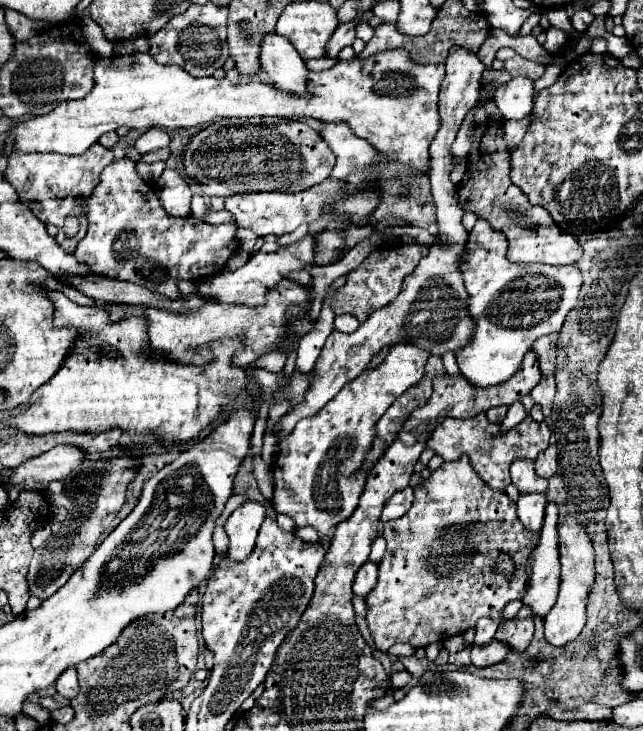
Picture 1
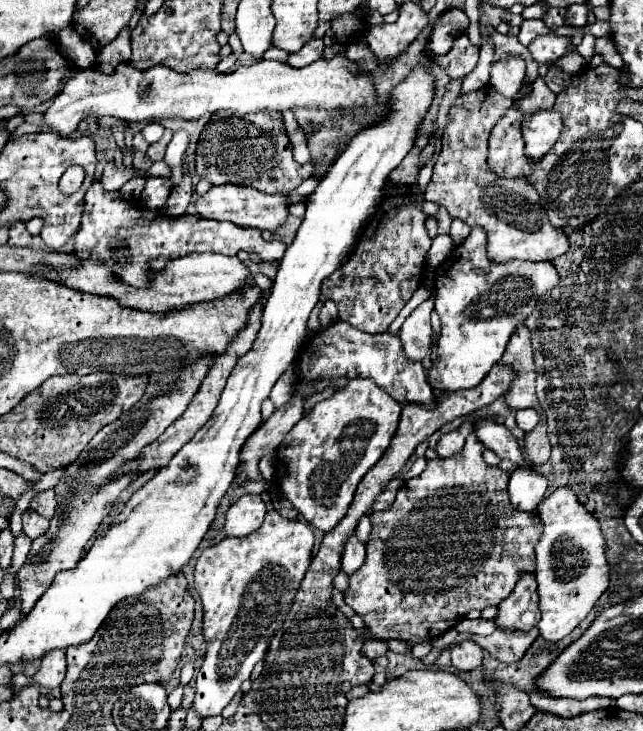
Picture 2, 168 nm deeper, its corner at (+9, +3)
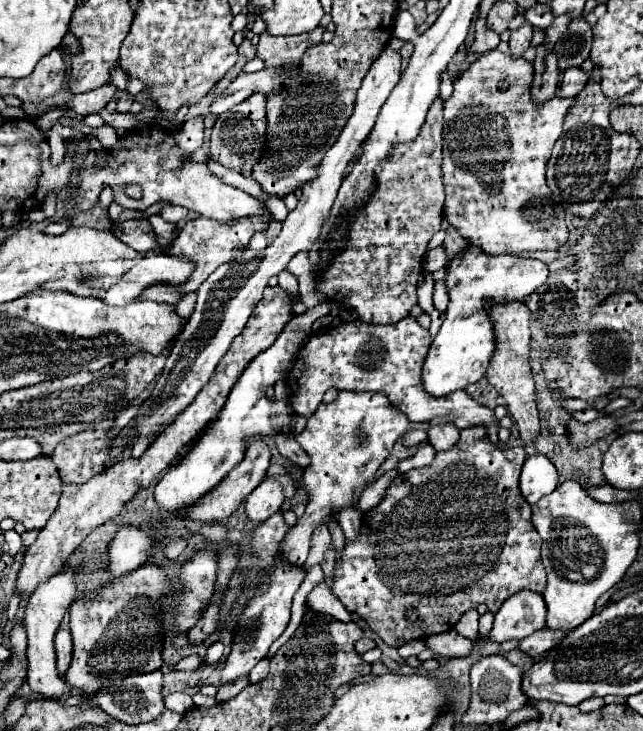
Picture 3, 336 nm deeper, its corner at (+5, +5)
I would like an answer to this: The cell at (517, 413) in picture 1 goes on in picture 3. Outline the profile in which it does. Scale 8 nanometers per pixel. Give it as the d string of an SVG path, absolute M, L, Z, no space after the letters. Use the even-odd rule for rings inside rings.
M463 429L461 431L461 439L457 441L457 445L453 445L451 449L447 451L441 451L435 455L433 463L423 467L423 469L411 469L403 475L399 475L391 487L387 489L387 495L385 499L373 507L371 511L367 511L363 515L363 527L361 527L361 535L357 541L347 541L345 545L345 551L343 551L343 559L341 563L337 563L335 567L335 577L333 577L333 595L341 599L341 603L345 605L347 611L351 613L359 613L369 625L371 629L389 645L389 647L401 647L403 643L407 641L413 641L413 639L425 639L429 635L435 635L435 633L445 633L449 629L455 627L455 623L459 621L459 617L463 613L467 613L469 609L475 609L477 605L485 603L489 607L491 613L495 613L501 603L511 597L513 593L521 591L521 589L533 589L537 593L541 593L545 589L545 583L547 583L547 577L545 577L545 569L541 565L541 555L539 555L539 549L541 549L541 537L537 533L537 529L533 529L533 523L531 523L531 507L527 505L527 501L521 497L519 493L519 471L523 467L523 461L525 461L525 451L521 447L513 447L513 449L507 449L507 451L501 451L499 447L495 447L489 439L487 439L487 431L485 429ZM421 563L427 563L427 565L421 565ZM431 563L431 565L429 565ZM431 583L439 585L439 589L435 587L433 593L431 593ZM401 593L409 593L409 609L417 611L417 619L415 621L409 621L405 617L405 605L401 605L401 601L405 601L405 597L401 597Z

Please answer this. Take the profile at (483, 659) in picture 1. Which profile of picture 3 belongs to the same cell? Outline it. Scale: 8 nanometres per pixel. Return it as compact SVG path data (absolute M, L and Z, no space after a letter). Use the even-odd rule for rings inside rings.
M455 629L427 637L427 647L431 647L437 657L445 657L445 659L451 659L451 657L463 659L463 657L469 657L473 651L473 643L461 637Z

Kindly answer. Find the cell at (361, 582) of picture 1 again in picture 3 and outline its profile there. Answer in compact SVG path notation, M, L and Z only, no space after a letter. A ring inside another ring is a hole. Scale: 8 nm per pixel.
M355 509L341 511L339 525L341 525L347 541L355 541L359 537L359 531L361 531L361 515L359 515L359 511L355 511Z

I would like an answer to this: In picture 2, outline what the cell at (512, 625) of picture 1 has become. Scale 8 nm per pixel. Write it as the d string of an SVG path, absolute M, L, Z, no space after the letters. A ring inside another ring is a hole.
M533 627L531 631L495 631L487 637L479 637L475 635L475 643L479 643L485 651L489 651L495 659L505 661L505 663L513 663L517 659L521 659L521 655L525 655L525 651L533 645L533 641L539 637L537 627Z

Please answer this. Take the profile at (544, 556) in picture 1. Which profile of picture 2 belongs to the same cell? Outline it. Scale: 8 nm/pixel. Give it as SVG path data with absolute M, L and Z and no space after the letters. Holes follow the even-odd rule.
M525 573L511 595L499 603L495 625L501 631L529 631L539 623L537 581L533 573Z

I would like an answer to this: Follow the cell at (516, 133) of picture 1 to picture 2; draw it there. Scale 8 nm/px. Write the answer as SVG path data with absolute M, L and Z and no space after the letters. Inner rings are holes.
M539 77L539 79L535 79L535 83L533 83L531 95L525 97L525 99L521 99L521 101L517 101L515 105L523 111L523 117L525 117L525 115L531 115L531 113L541 111L541 109L551 109L553 103L555 103L555 99L557 99L557 95L555 95L555 93L545 85L545 81Z

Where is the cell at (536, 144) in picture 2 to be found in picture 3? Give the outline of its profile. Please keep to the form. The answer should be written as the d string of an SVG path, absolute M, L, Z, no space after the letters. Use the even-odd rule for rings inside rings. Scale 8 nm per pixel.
M489 51L485 53L481 59L477 59L475 63L469 65L469 69L465 73L461 73L457 77L457 81L453 83L453 95L445 101L445 107L443 107L443 113L445 113L445 129L443 129L443 185L445 185L445 217L447 221L469 241L469 245L475 245L475 247L481 247L487 255L503 255L503 253L533 253L533 251L559 251L565 243L567 243L567 237L569 237L569 231L567 231L567 223L565 223L565 211L561 205L545 205L549 203L551 193L549 193L549 187L545 183L545 165L551 157L551 149L555 145L555 141L561 137L563 133L563 123L565 123L565 117L567 117L567 111L571 107L571 103L575 101L575 97L571 99L561 99L561 97L553 97L541 105L537 105L533 101L533 95L531 95L531 83L533 83L533 63L527 61L527 59L513 59L509 55L503 55L499 51ZM503 73L513 73L513 77L509 75L503 75ZM507 83L509 87L505 91L501 91L499 85ZM527 205L527 211L521 211L523 207Z

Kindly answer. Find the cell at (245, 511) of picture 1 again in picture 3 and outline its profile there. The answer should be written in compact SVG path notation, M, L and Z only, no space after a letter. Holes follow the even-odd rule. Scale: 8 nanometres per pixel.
M265 479L245 501L245 513L251 521L259 523L269 519L279 511L285 495L281 491L281 483L275 479Z

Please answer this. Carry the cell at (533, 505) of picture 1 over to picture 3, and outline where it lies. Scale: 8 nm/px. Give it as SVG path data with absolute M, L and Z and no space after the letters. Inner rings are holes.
M533 455L525 459L521 469L521 495L529 505L535 505L537 499L551 493L557 487L557 469L545 455Z

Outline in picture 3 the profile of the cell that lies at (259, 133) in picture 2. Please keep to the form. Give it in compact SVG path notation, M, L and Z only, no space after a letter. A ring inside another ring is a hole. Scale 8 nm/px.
M255 93L247 97L245 101L235 105L235 113L227 111L221 113L215 119L215 125L211 129L211 139L209 139L209 159L221 163L227 169L237 171L239 175L253 179L253 167L261 161L265 141L267 141L267 97L263 93Z

